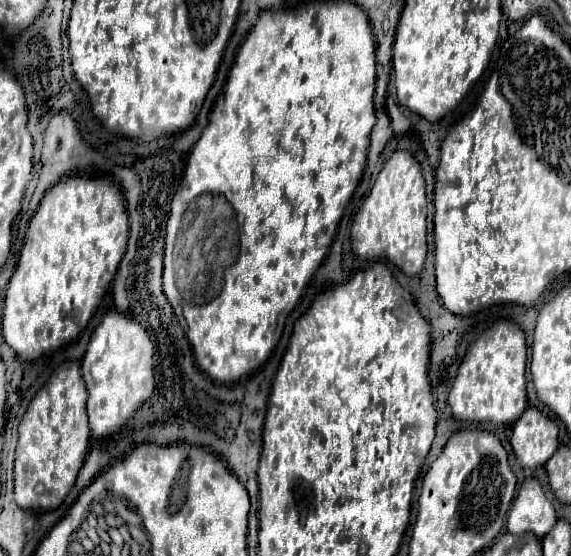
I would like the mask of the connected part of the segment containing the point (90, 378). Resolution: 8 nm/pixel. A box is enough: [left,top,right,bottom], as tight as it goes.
[81,311,155,439]

